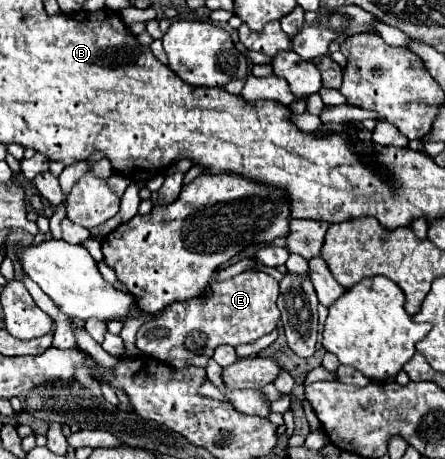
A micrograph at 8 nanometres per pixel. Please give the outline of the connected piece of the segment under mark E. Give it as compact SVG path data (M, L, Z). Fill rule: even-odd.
M247 270L239 276L233 276L225 282L211 282L211 294L207 298L193 298L187 302L173 302L171 306L167 306L161 314L161 322L157 324L145 324L139 328L137 332L137 348L147 354L153 356L155 360L167 362L167 360L189 360L195 358L199 354L207 354L211 356L215 352L217 346L221 344L229 344L229 346L239 346L239 344L249 344L259 340L261 336L269 334L275 330L277 322L279 322L279 310L277 310L277 296L279 296L279 282L275 278L271 278L265 272L257 272L257 270Z

